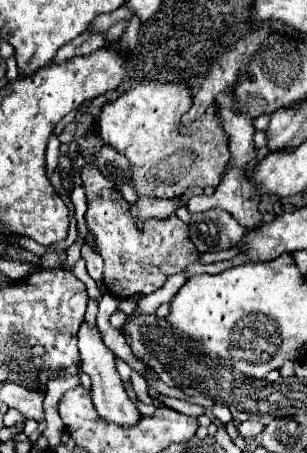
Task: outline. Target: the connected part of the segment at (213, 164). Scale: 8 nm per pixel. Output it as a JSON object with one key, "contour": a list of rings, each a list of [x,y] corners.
{"contour":[[[150,81],[106,103],[94,121],[94,133],[128,159],[132,167],[132,187],[138,197],[174,199],[190,187],[218,187],[224,165],[230,159],[226,133],[218,127],[214,107],[188,127],[182,127],[180,117],[190,105],[192,95],[186,85]]]}

